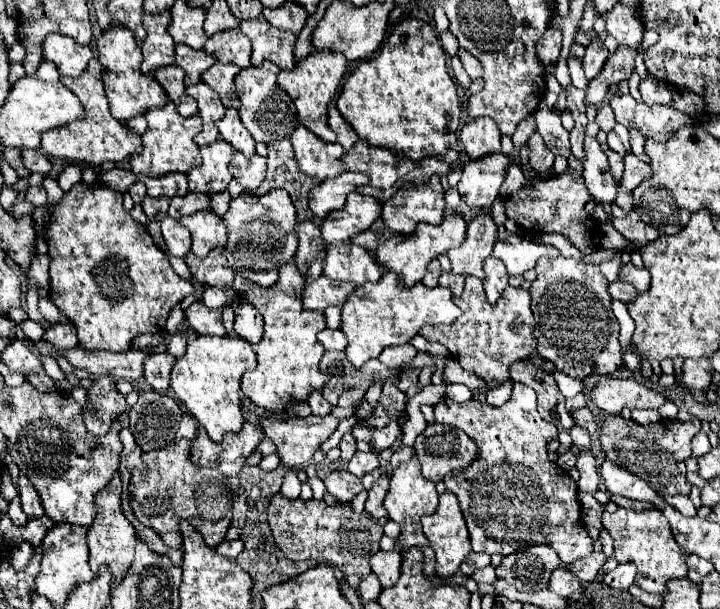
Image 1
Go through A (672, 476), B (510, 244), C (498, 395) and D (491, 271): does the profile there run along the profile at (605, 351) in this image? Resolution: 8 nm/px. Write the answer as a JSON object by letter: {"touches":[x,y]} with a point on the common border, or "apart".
{"A":"apart","B":{"touches":[545,256]},"C":"apart","D":"apart"}

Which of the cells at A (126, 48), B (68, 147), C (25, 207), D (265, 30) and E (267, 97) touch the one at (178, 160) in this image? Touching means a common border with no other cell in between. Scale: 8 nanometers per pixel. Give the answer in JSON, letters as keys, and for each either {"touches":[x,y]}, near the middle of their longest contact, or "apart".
{"A":{"touches":[156,107]},"B":{"touches":[139,152]},"C":"apart","D":"apart","E":"apart"}

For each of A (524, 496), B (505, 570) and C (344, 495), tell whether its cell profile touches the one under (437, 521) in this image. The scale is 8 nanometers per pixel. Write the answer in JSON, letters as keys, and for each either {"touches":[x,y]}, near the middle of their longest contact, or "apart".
{"A":{"touches":[463,517]},"B":"apart","C":"apart"}

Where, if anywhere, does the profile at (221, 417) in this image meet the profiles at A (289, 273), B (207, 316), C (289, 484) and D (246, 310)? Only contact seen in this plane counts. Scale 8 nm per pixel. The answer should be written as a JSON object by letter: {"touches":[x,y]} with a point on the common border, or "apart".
{"A":{"touches":[249,370]},"B":{"touches":[213,336]},"C":"apart","D":{"touches":[246,340]}}

